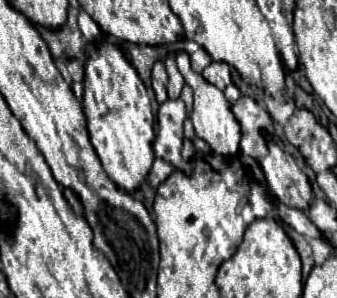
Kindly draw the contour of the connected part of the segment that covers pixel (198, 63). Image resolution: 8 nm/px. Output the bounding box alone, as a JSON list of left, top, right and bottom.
[191,49,211,73]

